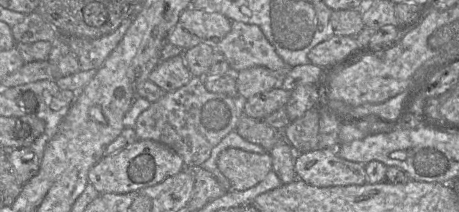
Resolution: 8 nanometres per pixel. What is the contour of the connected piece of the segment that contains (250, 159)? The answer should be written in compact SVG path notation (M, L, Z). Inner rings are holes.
M226 148L217 158L219 170L230 181L233 190L247 190L273 170L268 152L258 154L239 148Z

